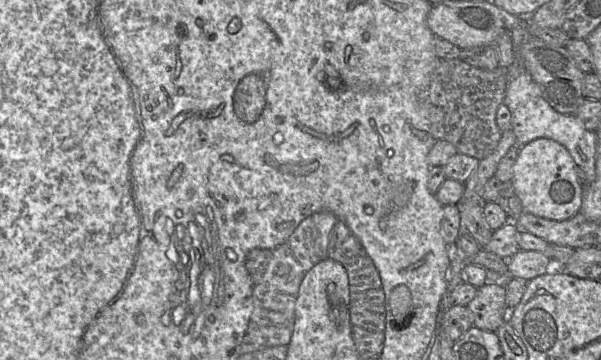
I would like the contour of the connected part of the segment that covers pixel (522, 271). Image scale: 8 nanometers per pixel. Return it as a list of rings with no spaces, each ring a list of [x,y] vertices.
[[[519,250],[508,260],[509,278],[521,278],[527,281],[547,273],[554,267],[547,253],[533,250]]]

